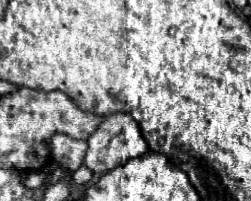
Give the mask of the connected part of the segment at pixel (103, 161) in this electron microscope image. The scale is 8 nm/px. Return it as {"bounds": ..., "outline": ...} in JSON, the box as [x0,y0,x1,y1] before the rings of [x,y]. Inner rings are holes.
{"bounds":[84,114,148,174],"outline":[[[110,114],[98,126],[98,130],[88,138],[88,152],[84,164],[96,172],[104,174],[124,160],[140,158],[148,152],[148,144],[142,138],[140,126],[128,114]]]}

